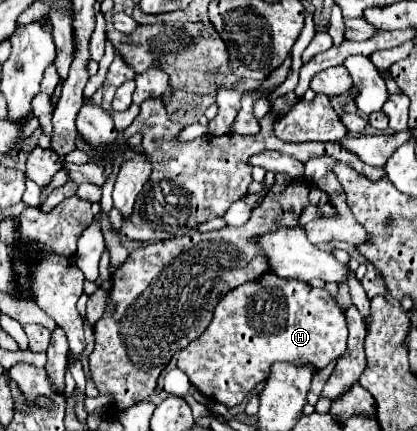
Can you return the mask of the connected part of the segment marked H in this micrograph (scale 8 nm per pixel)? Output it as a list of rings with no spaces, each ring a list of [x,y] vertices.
[[[265,273],[261,279],[249,281],[229,291],[219,301],[207,331],[195,341],[191,341],[183,351],[179,351],[177,367],[187,373],[189,381],[193,383],[193,387],[197,387],[199,393],[227,407],[235,407],[247,397],[247,393],[257,383],[263,383],[269,377],[273,363],[277,361],[285,361],[293,365],[311,363],[313,369],[321,371],[333,359],[341,357],[345,349],[347,349],[345,313],[325,289],[309,287],[307,283],[301,283],[301,281],[283,279],[275,273]]]

